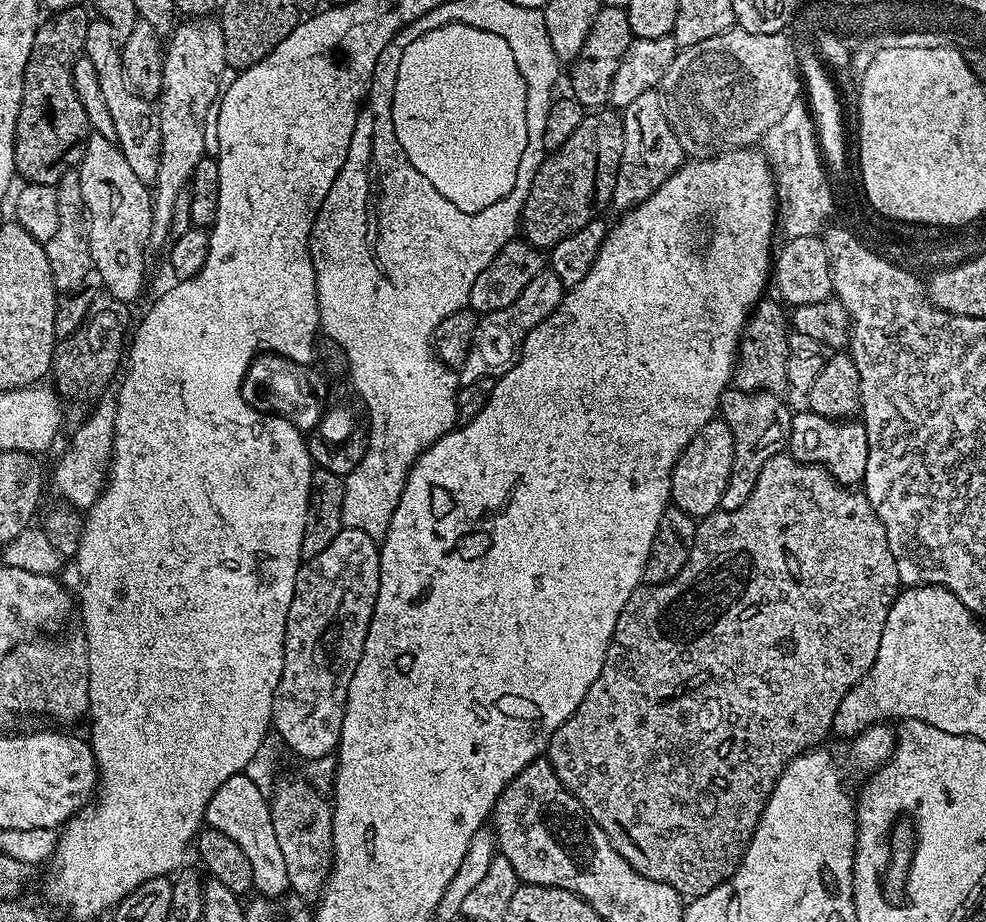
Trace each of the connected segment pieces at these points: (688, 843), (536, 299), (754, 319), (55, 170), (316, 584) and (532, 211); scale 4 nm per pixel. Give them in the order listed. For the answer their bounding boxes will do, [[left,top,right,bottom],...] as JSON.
[[546,454,902,897],[458,270,565,385],[732,299,790,394],[16,6,90,186],[272,528,380,762],[520,110,624,250]]

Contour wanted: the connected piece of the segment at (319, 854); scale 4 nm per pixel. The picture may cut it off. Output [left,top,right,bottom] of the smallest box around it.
[272,779,332,901]

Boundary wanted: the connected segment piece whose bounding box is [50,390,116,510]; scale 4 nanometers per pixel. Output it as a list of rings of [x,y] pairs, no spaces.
[[[116,392],[102,393],[91,405],[92,413],[76,428],[76,433],[68,440],[56,469],[50,472],[50,484],[56,487],[61,501],[67,502],[77,510],[87,510],[104,491],[108,478],[108,469],[112,467],[114,450],[114,418],[116,417]]]

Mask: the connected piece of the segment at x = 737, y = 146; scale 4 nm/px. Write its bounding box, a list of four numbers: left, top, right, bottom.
[658,26,802,154]

